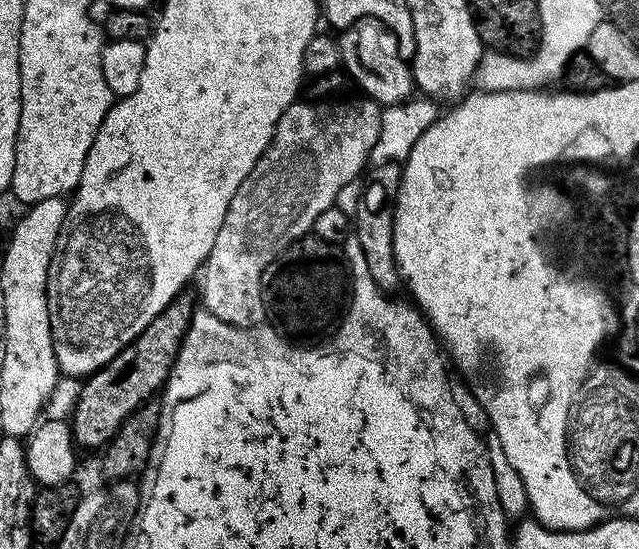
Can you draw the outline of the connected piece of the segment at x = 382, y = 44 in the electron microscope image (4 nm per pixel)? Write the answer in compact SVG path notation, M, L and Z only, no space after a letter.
M359 19L345 28L342 36L337 36L336 46L341 66L358 82L363 96L379 105L403 103L411 98L415 90L414 73L411 64L400 57L396 37L384 24L375 19Z

